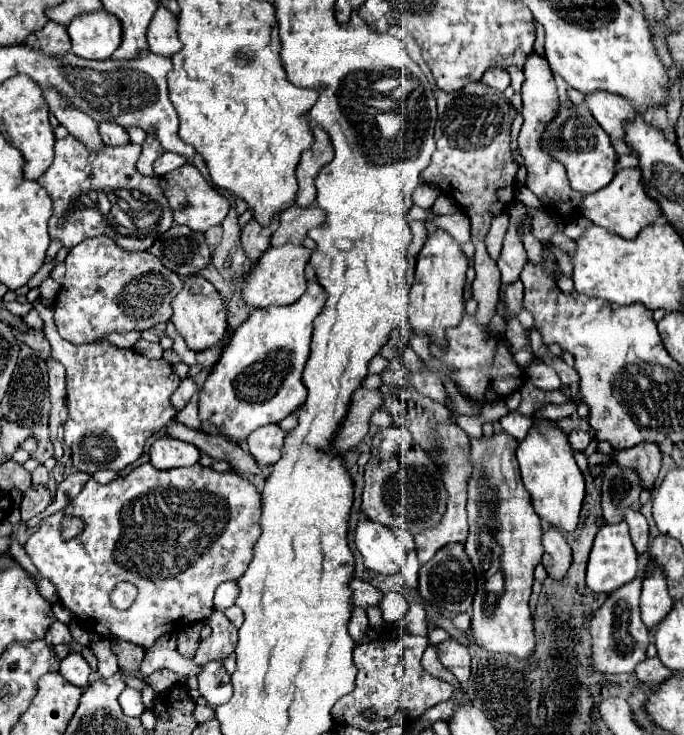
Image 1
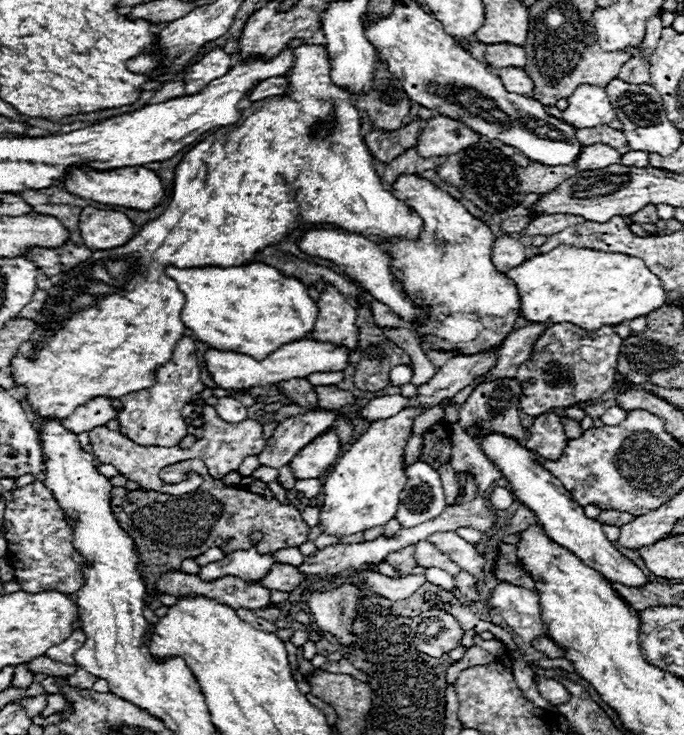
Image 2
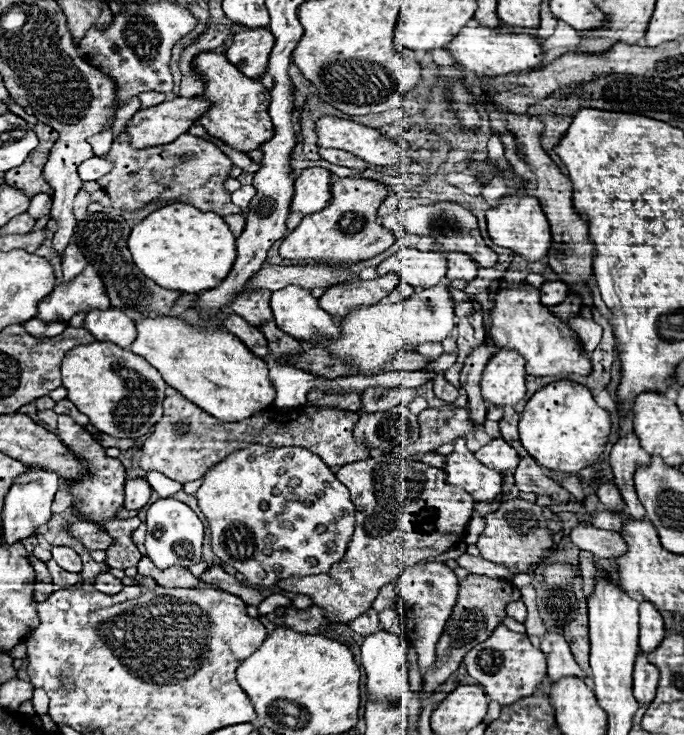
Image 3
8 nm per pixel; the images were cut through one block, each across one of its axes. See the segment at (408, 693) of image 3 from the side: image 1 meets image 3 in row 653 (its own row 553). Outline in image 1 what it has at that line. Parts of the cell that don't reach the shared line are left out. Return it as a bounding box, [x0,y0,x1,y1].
[354,516,407,574]

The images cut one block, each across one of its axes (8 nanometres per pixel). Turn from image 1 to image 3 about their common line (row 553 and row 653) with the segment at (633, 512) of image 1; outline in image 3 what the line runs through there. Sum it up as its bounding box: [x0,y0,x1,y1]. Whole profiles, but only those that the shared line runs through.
[633,652,658,704]

